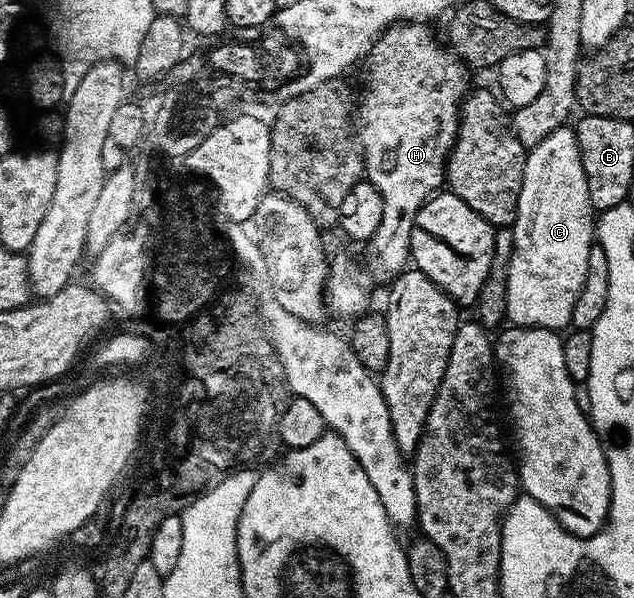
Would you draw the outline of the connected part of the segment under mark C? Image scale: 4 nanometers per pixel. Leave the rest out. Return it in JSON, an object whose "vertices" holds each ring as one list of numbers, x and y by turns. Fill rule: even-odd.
{"vertices":[[570,125,549,132,541,144,527,150,527,163,517,204,517,216,513,223,513,256,507,265,506,321,513,326,540,326,546,330,563,332,571,326,573,304,585,284,585,272,589,268,589,252,596,241,595,223,597,211,591,204,589,184,585,168,581,164,579,145]]}

